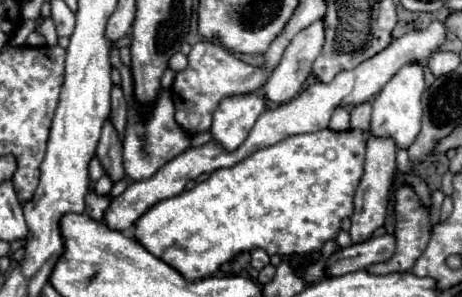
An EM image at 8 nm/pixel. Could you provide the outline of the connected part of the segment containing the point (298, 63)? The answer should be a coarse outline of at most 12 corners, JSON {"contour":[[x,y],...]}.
{"contour":[[323,21],[299,31],[263,85],[275,105],[291,101],[321,53]]}

